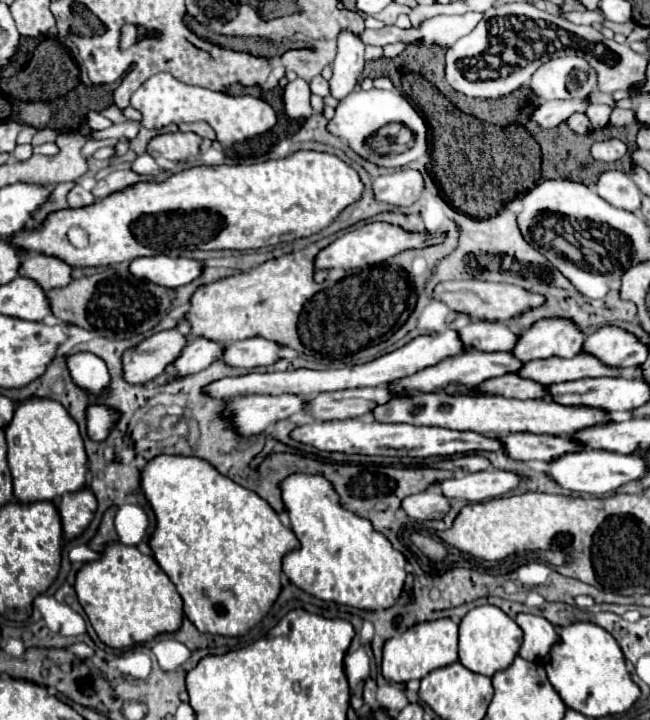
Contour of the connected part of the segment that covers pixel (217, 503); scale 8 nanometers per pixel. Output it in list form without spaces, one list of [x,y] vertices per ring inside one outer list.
[[[156,455],[154,459],[150,459],[142,471],[140,471],[140,491],[146,497],[148,505],[154,511],[156,517],[156,527],[154,533],[150,537],[150,549],[154,553],[156,563],[162,567],[162,571],[172,579],[172,583],[178,587],[178,593],[184,601],[184,615],[194,623],[194,627],[202,633],[212,633],[212,635],[226,635],[226,637],[236,637],[236,635],[244,635],[248,633],[264,615],[266,611],[272,607],[272,603],[276,601],[278,593],[280,593],[280,573],[282,573],[282,557],[298,547],[298,539],[292,533],[290,527],[282,525],[282,521],[278,519],[276,511],[262,501],[262,497],[258,497],[254,491],[234,483],[230,477],[222,475],[210,461],[200,459],[200,457],[186,457],[186,455]]]

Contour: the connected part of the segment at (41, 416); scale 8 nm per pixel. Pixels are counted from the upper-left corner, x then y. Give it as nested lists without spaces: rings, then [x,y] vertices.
[[[28,397],[16,403],[14,417],[6,425],[8,465],[14,477],[14,497],[18,501],[54,501],[64,493],[86,485],[86,451],[80,429],[64,405],[52,399]]]

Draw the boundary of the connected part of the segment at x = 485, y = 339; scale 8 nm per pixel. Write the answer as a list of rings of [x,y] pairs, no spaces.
[[[474,321],[466,325],[464,329],[458,329],[462,333],[462,341],[466,341],[466,349],[482,349],[482,351],[512,351],[520,339],[520,333],[512,331],[506,323],[492,323],[492,321]]]

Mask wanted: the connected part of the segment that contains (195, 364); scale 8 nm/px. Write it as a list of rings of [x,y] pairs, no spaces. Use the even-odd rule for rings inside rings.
[[[196,337],[186,347],[186,353],[182,353],[182,357],[174,365],[170,365],[170,369],[166,369],[166,373],[168,375],[172,375],[174,371],[178,375],[198,373],[198,371],[206,369],[208,365],[212,365],[214,361],[220,361],[224,351],[226,351],[226,345],[206,339],[206,337]]]

